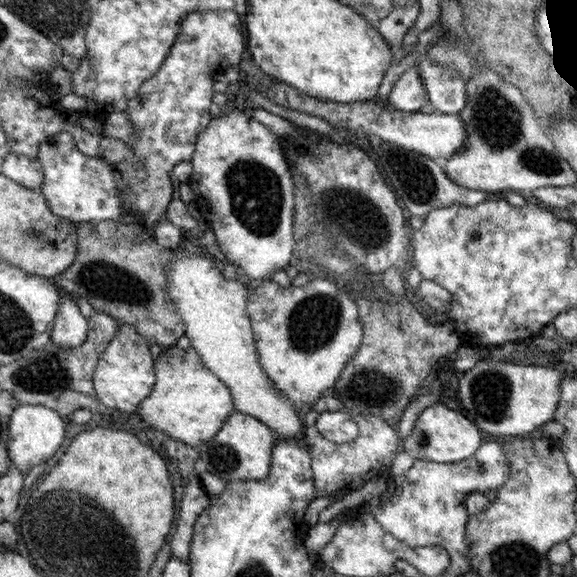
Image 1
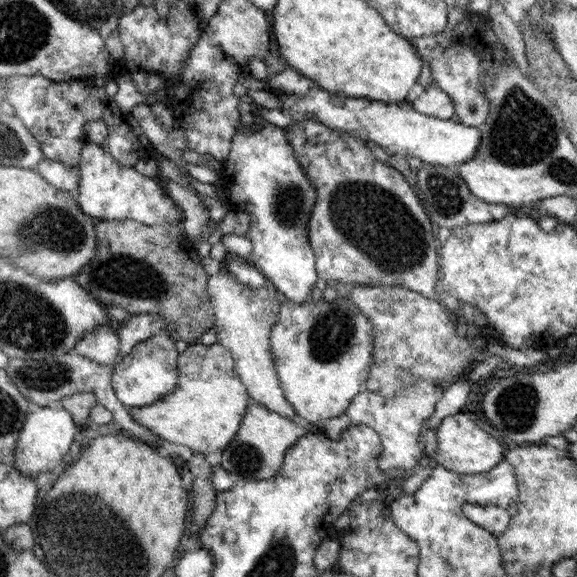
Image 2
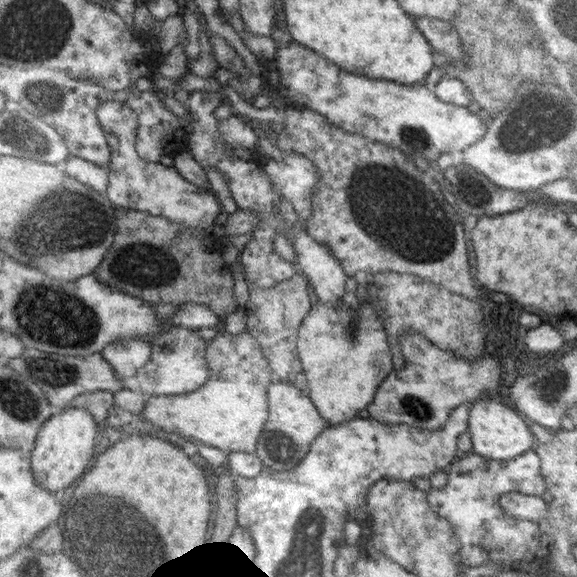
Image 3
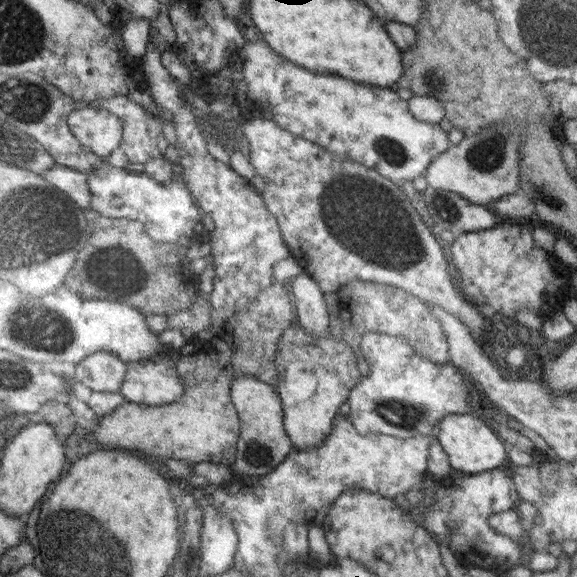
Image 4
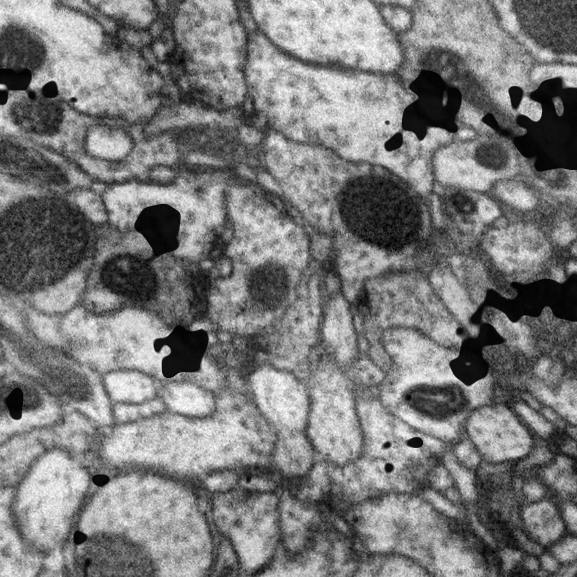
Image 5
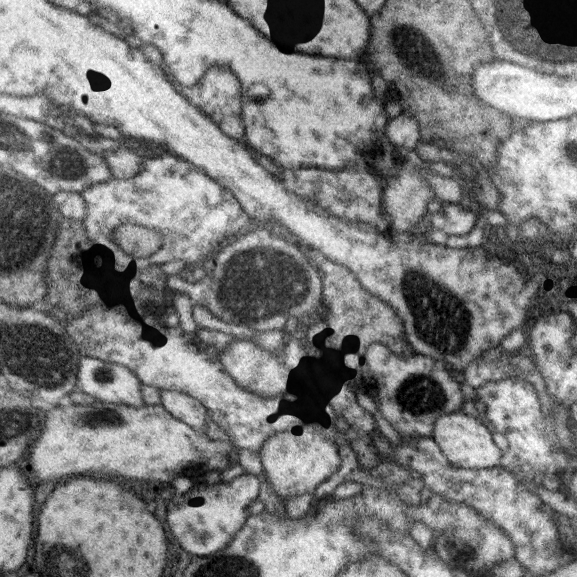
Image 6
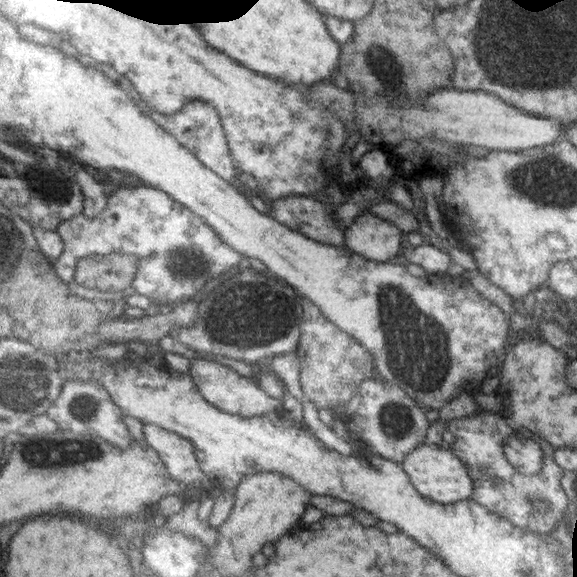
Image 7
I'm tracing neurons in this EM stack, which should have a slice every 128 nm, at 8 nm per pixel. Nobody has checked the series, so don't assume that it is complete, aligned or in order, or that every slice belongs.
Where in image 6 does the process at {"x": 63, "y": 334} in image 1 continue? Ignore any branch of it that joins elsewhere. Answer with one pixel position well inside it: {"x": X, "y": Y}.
{"x": 104, "y": 381}

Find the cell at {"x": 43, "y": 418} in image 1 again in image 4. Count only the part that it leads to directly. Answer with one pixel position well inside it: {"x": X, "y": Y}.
{"x": 34, "y": 458}

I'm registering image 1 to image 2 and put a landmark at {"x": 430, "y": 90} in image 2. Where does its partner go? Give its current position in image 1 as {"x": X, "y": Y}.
{"x": 398, "y": 80}

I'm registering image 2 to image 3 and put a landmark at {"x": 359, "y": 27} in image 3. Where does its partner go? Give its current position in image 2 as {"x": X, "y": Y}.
{"x": 338, "y": 38}

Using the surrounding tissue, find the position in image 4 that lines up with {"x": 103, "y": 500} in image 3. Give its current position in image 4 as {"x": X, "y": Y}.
{"x": 74, "y": 507}

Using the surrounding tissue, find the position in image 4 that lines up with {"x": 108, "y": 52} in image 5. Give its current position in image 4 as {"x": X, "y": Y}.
{"x": 100, "y": 41}

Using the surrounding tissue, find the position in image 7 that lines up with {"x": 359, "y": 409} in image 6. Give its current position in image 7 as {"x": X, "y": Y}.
{"x": 334, "y": 441}

